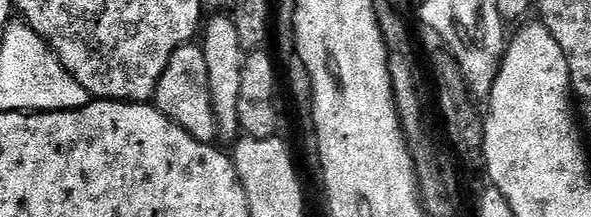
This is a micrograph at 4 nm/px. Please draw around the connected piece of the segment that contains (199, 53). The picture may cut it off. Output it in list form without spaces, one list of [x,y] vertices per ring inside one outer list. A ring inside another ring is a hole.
[[[200,43],[182,44],[175,50],[171,62],[167,64],[167,70],[163,72],[163,78],[159,78],[155,107],[201,143],[214,143],[218,139],[219,125],[211,100],[207,58]]]

